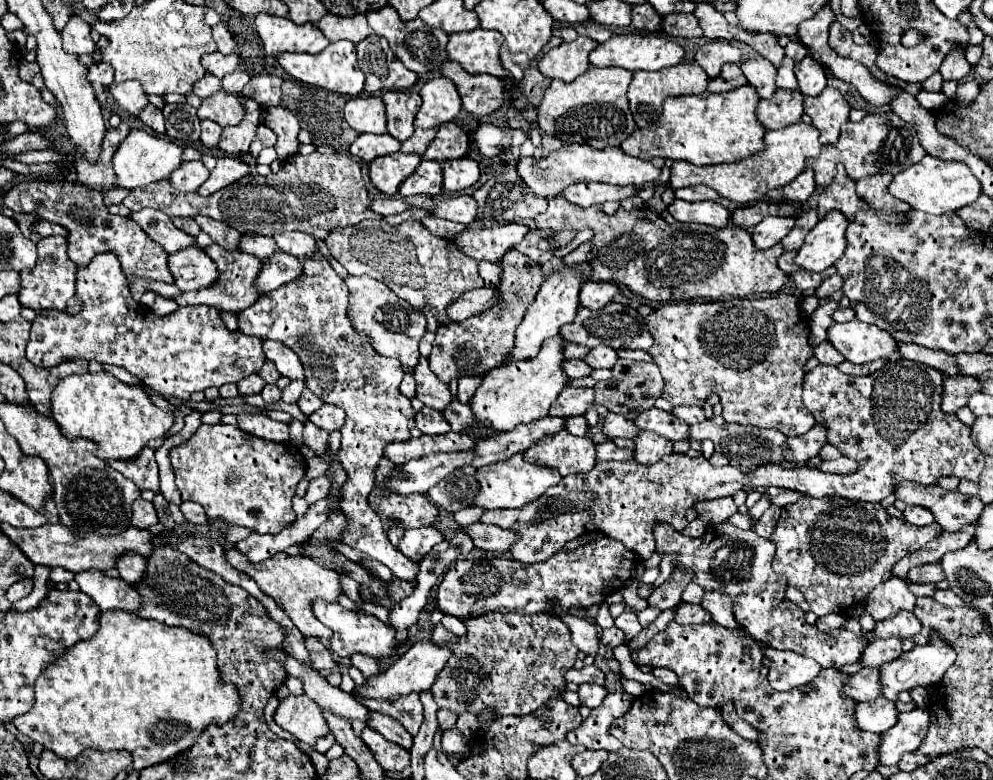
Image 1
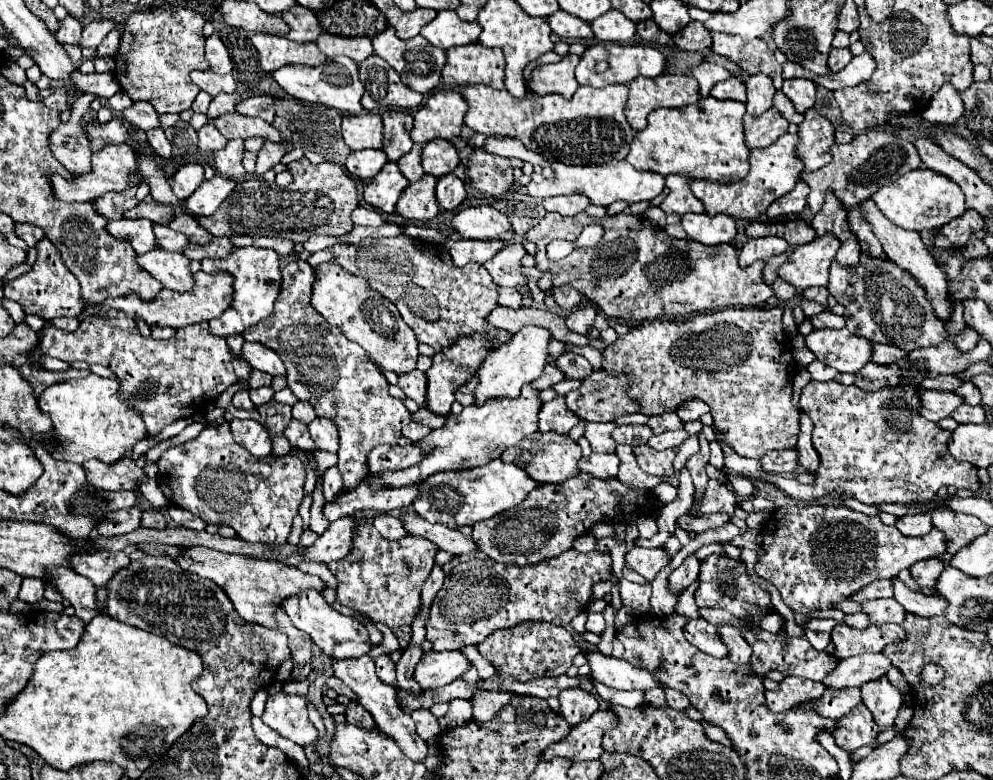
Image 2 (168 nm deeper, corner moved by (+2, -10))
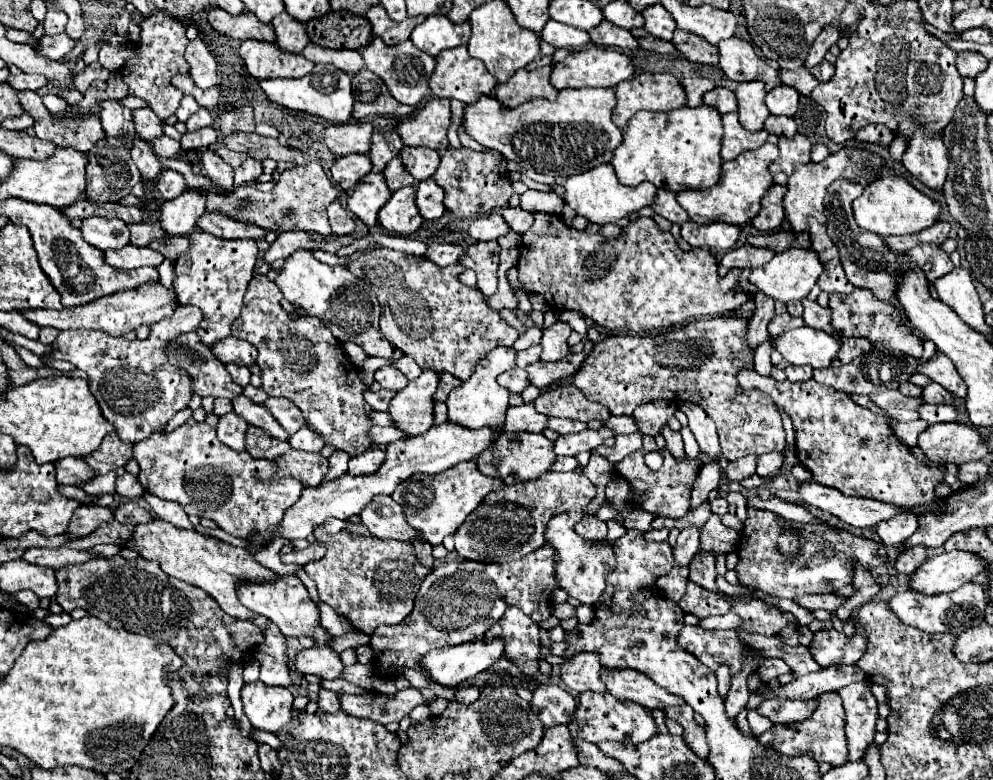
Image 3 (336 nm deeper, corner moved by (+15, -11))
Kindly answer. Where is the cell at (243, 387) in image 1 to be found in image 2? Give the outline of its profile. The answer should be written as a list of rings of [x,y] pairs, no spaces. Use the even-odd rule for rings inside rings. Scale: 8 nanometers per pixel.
[[[241,389],[241,391],[237,391],[237,393],[233,395],[233,405],[235,405],[237,409],[247,409],[247,411],[253,411],[253,409],[255,409],[255,405],[253,405],[251,399],[249,399],[247,389]]]

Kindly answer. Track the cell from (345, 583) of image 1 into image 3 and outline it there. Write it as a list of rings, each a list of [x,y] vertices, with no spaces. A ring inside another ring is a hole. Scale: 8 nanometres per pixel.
[[[144,492],[142,498],[150,504],[152,512],[154,512],[160,520],[166,520],[166,522],[170,522],[170,524],[174,524],[174,526],[178,526],[178,528],[188,528],[188,530],[192,530],[192,524],[190,524],[190,520],[188,520],[186,512],[180,508],[180,504],[168,502],[168,500],[160,500],[158,496],[152,496],[150,492]]]

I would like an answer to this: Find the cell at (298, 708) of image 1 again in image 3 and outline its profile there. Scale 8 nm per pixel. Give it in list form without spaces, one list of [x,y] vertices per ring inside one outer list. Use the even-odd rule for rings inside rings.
[[[258,682],[242,686],[244,712],[254,728],[266,732],[278,732],[282,726],[290,724],[292,714],[292,692],[280,686],[268,686]]]

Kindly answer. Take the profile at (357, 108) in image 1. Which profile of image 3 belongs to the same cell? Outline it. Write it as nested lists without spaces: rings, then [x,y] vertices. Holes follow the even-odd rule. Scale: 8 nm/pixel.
[[[370,122],[330,124],[324,132],[324,142],[336,156],[368,154],[370,136],[372,136],[372,124]]]

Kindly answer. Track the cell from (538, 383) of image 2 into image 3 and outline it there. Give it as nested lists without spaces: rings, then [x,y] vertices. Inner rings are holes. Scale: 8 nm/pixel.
[[[512,368],[512,372],[504,372],[498,376],[498,384],[508,388],[514,394],[520,394],[530,382],[528,382],[528,376],[522,368]]]

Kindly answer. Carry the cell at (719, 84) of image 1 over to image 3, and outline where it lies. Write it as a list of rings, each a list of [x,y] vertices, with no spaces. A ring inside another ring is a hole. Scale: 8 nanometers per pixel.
[[[714,88],[714,90],[710,90],[708,94],[704,94],[702,102],[712,106],[712,108],[716,108],[720,114],[728,114],[728,112],[736,112],[738,110],[736,96],[728,88]]]

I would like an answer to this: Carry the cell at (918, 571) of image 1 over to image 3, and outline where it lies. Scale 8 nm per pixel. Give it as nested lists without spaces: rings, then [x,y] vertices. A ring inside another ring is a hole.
[[[912,546],[912,548],[906,548],[904,552],[898,554],[896,558],[896,570],[902,572],[902,574],[912,574],[924,560],[926,560],[928,552],[924,546]]]

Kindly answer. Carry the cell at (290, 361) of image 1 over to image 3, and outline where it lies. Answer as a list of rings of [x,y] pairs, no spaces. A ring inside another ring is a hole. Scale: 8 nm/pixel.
[[[228,336],[216,344],[212,344],[212,354],[222,362],[222,364],[238,364],[238,366],[250,366],[256,362],[256,348],[240,338]]]

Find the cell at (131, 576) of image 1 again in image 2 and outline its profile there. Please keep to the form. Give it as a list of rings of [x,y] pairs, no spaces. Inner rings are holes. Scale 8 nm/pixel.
[[[105,549],[85,551],[85,553],[75,555],[71,559],[73,569],[79,575],[85,575],[87,579],[91,579],[97,587],[107,585],[113,579],[113,575],[117,571],[125,569],[129,563],[131,561],[129,561],[129,557],[123,551],[113,553],[113,551],[105,551]]]

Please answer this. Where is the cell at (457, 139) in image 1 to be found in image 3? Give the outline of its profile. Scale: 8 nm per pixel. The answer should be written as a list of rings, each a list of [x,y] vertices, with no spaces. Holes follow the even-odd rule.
[[[404,146],[400,150],[400,160],[402,160],[406,172],[410,172],[418,182],[432,178],[432,174],[436,172],[436,168],[440,164],[438,152],[432,148],[424,148],[424,146],[418,146],[418,148]]]

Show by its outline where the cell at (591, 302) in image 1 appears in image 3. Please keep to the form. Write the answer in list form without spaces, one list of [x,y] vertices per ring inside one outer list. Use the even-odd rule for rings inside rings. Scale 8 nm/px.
[[[556,322],[554,326],[544,330],[542,336],[542,362],[556,362],[556,360],[564,360],[564,356],[570,354],[570,346],[568,346],[568,336],[570,336],[572,328],[566,322]]]

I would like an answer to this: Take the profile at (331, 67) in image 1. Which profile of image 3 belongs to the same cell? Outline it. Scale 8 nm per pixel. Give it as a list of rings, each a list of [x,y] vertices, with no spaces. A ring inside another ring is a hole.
[[[316,64],[314,70],[298,80],[262,80],[260,88],[268,96],[270,102],[284,106],[294,112],[306,112],[318,118],[324,118],[332,124],[344,124],[352,120],[352,78],[346,72],[340,72],[338,68],[332,68],[330,64]]]

